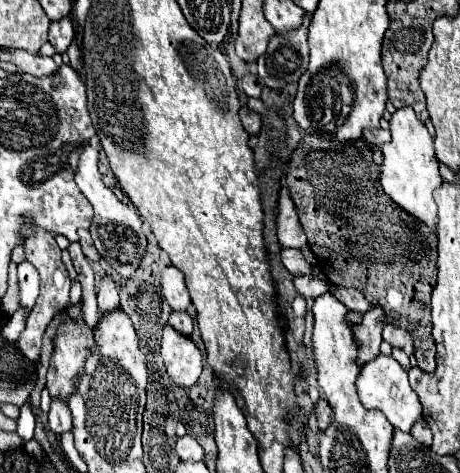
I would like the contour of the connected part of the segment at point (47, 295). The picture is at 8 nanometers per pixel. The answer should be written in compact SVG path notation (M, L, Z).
M36 230L32 236L28 236L24 240L24 248L26 248L26 260L30 260L34 264L34 268L40 272L40 278L42 278L42 284L40 284L40 296L28 316L28 322L26 322L26 330L20 334L18 338L18 348L22 350L22 354L30 360L38 360L40 358L40 352L42 352L42 338L46 334L46 328L50 324L50 320L62 312L64 308L70 306L70 276L66 272L66 266L62 264L62 258L60 258L60 248L54 240L52 234L46 234L44 230Z

